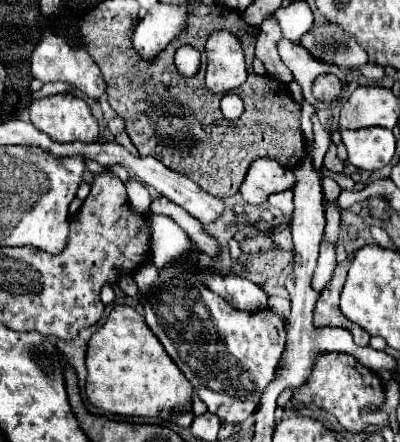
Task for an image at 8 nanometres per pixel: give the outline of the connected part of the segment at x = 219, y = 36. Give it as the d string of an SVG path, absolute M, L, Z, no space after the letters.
M213 31L205 43L205 55L205 85L211 93L225 95L245 83L245 53L237 35L233 35L231 31Z

